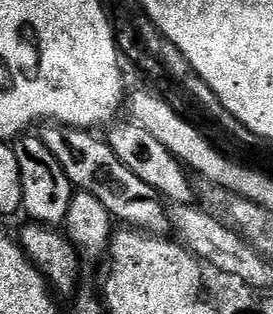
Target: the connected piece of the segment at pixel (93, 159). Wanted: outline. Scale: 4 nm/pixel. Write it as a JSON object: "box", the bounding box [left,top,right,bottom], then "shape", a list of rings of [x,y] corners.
{"box":[40,122,172,234],"shape":[[[50,122],[41,129],[40,135],[44,146],[56,154],[56,162],[68,174],[70,183],[75,189],[95,195],[104,210],[108,210],[115,221],[133,226],[147,234],[166,234],[171,231],[172,225],[168,215],[167,205],[157,192],[143,182],[116,158],[116,154],[110,149],[105,139],[97,140],[93,131],[84,128],[70,128],[67,124]]]}

